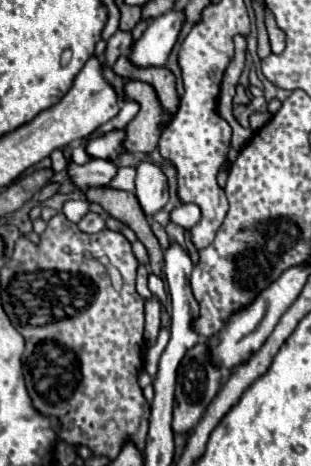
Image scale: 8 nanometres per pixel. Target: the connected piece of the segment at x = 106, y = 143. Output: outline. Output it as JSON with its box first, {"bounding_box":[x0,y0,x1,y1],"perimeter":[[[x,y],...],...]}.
{"bounding_box":[87,130,125,158],"perimeter":[[[117,130],[117,132],[109,132],[101,138],[95,138],[87,144],[87,152],[93,156],[93,158],[115,158],[117,156],[117,148],[121,146],[125,138],[125,132],[123,130]]]}

